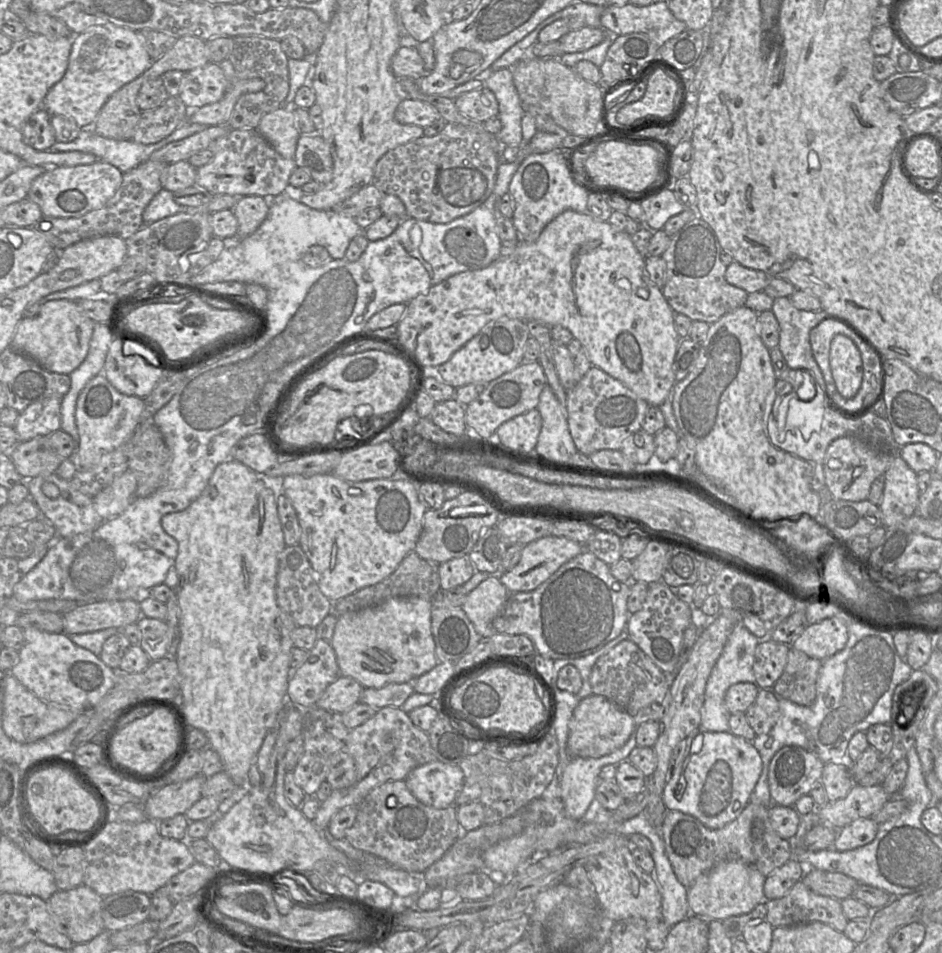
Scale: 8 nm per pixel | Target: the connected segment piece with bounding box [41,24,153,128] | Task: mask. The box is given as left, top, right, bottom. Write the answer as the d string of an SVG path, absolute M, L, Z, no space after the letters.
M113 24L92 26L84 32L74 35L71 45L67 70L63 78L48 91L41 109L46 110L51 116L71 117L81 128L88 128L93 125L110 96L147 70L153 59L147 52L145 38L140 31Z

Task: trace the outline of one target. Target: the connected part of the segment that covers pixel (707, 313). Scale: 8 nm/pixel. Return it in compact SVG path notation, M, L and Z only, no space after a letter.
M700 216L694 217L670 237L667 249L661 255L666 263L662 292L675 314L713 324L725 314L745 305L749 293L727 282L727 266L721 260L721 250L713 228Z

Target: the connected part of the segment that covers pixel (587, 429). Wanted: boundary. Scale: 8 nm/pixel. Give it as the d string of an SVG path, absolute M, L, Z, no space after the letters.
M592 366L576 386L567 391L570 433L577 450L588 456L603 449L620 450L625 439L642 429L649 408L645 400L597 366Z

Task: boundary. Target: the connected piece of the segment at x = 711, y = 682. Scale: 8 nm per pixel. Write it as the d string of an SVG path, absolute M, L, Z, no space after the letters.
M737 624L723 648L712 672L708 678L704 705L701 713L700 730L706 732L728 732L730 713L725 706L725 695L727 690L738 683L755 683L756 679L753 671L754 656L760 639L752 634L742 624Z

